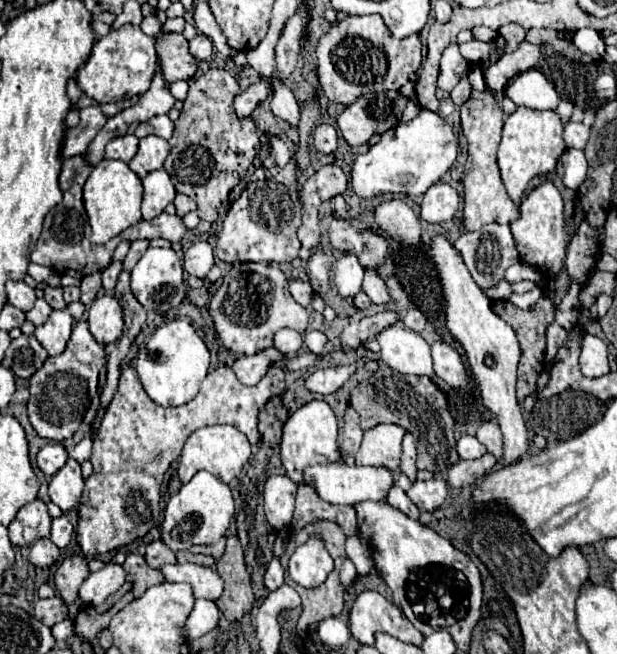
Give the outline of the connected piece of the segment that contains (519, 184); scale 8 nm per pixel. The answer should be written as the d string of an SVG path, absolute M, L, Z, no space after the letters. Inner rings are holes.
M517 107L517 111L505 119L503 139L497 157L503 185L515 205L521 203L533 177L555 171L561 153L567 149L561 133L563 133L563 121L555 111L535 111L527 107Z

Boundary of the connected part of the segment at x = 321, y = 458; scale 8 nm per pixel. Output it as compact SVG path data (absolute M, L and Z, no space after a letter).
M311 401L297 409L289 421L283 427L283 439L281 439L281 463L287 469L287 475L295 481L303 481L303 469L321 465L321 463L333 463L339 461L339 447L337 447L337 417L333 409L325 401Z

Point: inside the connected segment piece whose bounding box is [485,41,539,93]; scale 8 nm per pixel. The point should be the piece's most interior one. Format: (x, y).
(499, 74)

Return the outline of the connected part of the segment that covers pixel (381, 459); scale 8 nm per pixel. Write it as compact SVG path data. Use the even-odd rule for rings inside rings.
M381 423L365 431L363 443L357 451L357 465L385 467L389 471L397 471L403 435L405 429L393 423Z

